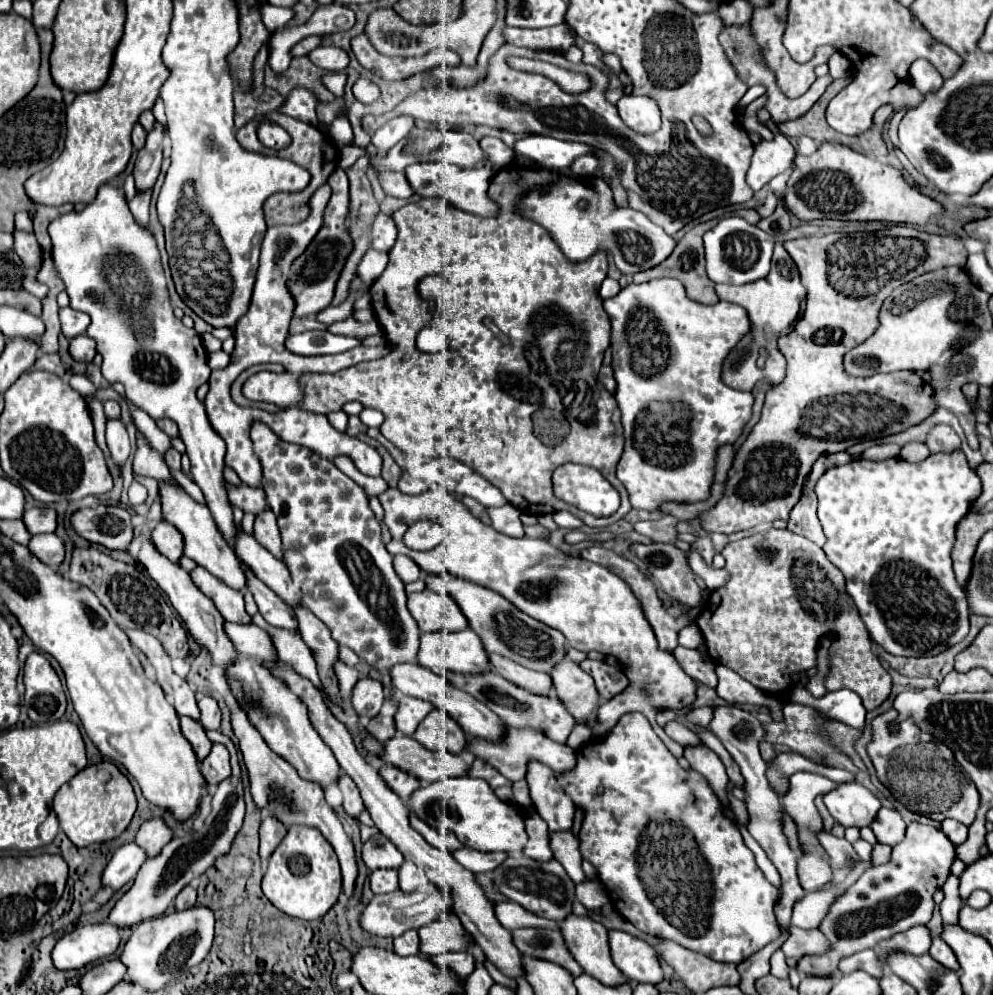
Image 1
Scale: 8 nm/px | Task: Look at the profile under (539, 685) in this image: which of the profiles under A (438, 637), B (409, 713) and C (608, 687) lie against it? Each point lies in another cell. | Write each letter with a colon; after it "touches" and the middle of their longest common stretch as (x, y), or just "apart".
A: touches (488, 661)
B: apart
C: apart

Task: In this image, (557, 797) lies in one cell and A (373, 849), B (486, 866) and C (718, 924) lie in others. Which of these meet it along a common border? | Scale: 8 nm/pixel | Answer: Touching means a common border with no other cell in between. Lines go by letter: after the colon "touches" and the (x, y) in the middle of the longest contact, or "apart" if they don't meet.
A: apart
B: apart
C: touches (564, 791)

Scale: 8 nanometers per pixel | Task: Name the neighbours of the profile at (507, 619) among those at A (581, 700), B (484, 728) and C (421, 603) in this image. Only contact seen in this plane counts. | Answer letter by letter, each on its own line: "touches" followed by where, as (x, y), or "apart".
A: touches (556, 663)
B: apart
C: touches (460, 611)

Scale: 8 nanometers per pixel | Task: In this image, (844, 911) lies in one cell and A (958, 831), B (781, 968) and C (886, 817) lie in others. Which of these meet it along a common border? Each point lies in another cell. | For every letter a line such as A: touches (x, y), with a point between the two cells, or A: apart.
A: touches (948, 837)
B: apart
C: touches (903, 838)

